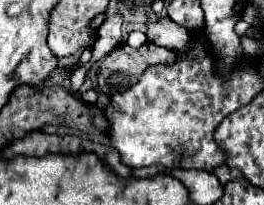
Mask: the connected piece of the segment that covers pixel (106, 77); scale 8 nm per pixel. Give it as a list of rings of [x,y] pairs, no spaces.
[[[147,41],[139,49],[133,49],[127,43],[121,43],[105,57],[99,67],[99,91],[103,91],[105,95],[123,93],[139,81],[147,67],[169,65],[173,61],[177,61],[177,55],[167,47],[159,47]]]

